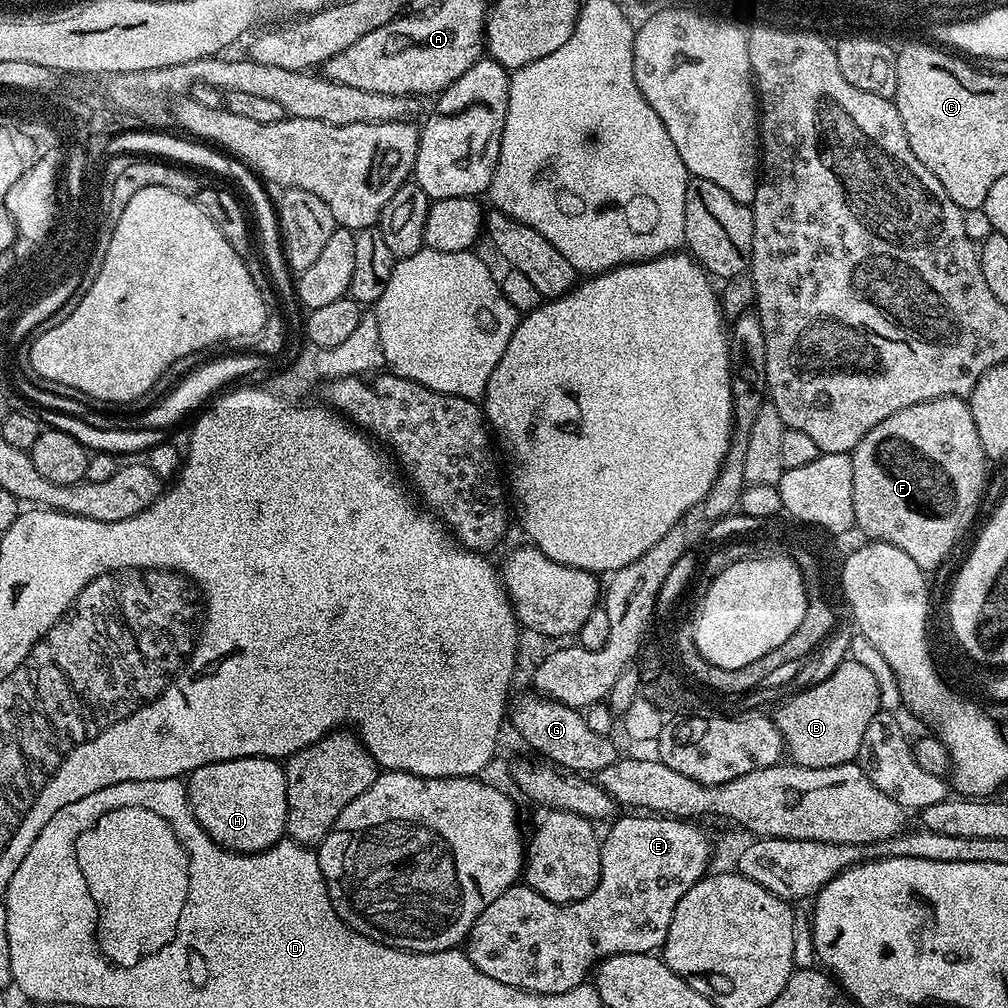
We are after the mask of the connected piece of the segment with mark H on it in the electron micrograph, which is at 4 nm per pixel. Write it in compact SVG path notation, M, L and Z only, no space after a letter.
M247 756L207 764L190 773L186 787L194 818L215 844L231 852L261 852L285 839L288 826L286 778L283 767L275 759Z

